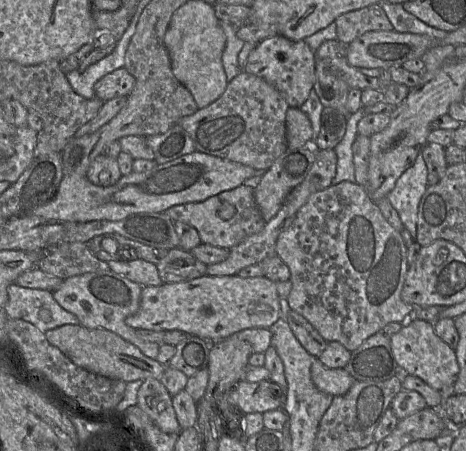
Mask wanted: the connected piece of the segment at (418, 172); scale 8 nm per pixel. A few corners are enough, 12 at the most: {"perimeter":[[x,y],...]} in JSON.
{"perimeter":[[419,154],[386,196],[414,241],[429,186]]}

